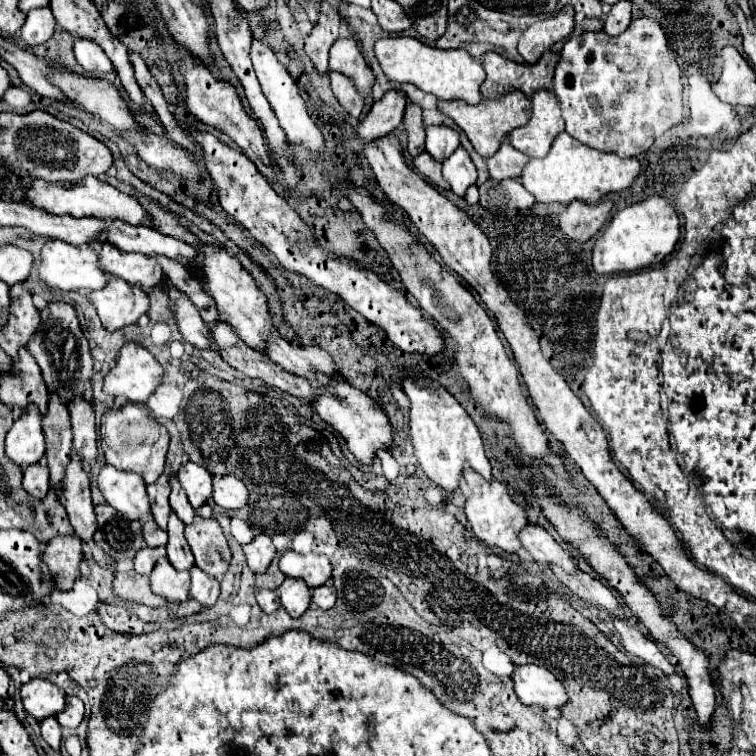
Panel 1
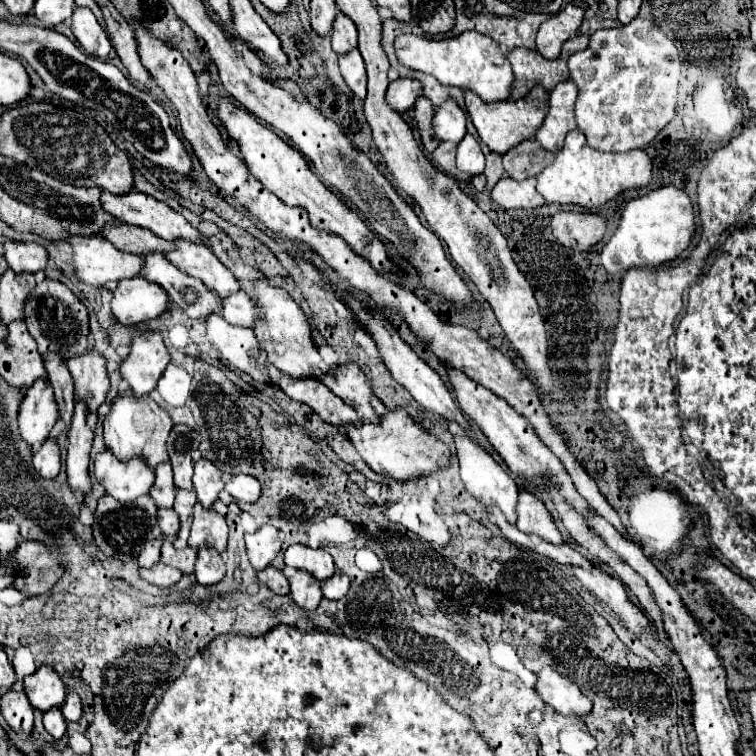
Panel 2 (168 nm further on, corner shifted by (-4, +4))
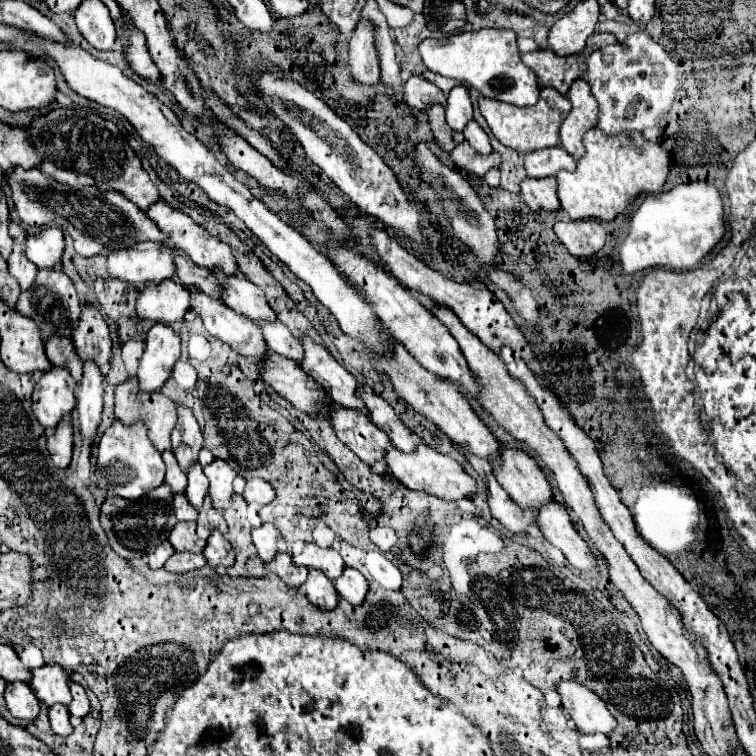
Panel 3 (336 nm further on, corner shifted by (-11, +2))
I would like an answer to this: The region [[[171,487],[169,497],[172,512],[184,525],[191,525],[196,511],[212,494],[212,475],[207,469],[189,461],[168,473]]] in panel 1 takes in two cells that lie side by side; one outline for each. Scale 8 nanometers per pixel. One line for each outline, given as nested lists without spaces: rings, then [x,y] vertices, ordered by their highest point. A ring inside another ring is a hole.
[[[189,461],[175,469],[176,479],[187,494],[194,510],[199,509],[212,494],[212,475],[207,469]]]
[[[175,470],[169,471],[168,476],[171,487],[171,494],[169,497],[171,510],[177,514],[177,517],[181,519],[184,525],[191,525],[196,516],[196,511],[191,507],[187,494],[185,494],[184,489],[176,479]]]

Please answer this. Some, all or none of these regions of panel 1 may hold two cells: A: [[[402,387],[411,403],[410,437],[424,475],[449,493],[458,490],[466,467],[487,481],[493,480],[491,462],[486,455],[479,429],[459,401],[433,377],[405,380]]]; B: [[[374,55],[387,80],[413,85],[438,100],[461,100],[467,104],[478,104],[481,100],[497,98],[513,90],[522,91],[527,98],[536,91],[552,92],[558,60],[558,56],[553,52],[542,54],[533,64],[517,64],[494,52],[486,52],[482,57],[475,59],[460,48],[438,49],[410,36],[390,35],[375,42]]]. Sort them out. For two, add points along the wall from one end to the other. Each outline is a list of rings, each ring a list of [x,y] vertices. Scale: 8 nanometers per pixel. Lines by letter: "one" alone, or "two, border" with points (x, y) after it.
A: one
B: two, border (480, 58), (479, 60), (484, 70), (484, 79), (479, 86), (479, 94), (482, 99)

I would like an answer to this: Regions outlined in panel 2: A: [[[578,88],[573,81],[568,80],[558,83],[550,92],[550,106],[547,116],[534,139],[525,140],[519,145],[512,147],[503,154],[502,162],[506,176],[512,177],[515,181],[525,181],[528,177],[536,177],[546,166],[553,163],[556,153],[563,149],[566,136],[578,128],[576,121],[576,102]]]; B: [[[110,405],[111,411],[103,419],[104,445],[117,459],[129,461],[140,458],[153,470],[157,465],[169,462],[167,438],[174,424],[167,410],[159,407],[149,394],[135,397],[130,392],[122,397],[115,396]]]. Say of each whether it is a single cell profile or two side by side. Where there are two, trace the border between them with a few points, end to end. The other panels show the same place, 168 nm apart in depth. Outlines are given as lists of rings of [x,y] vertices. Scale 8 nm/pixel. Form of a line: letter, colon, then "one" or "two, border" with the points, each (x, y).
A: two, border (534, 139), (542, 148), (551, 150), (555, 154)
B: one

